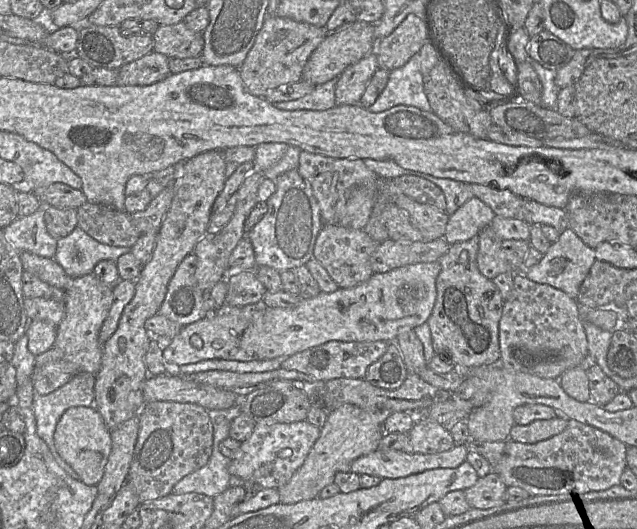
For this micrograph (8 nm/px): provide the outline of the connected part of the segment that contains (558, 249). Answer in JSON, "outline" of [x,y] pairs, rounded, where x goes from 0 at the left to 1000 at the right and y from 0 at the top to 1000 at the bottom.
{"outline":[[[890,429],[879,437],[876,452],[865,459],[859,476],[841,501],[810,514],[821,516],[838,533],[860,537],[882,548],[896,563],[906,565],[911,541],[934,493],[934,473],[920,463],[898,433]]]}

